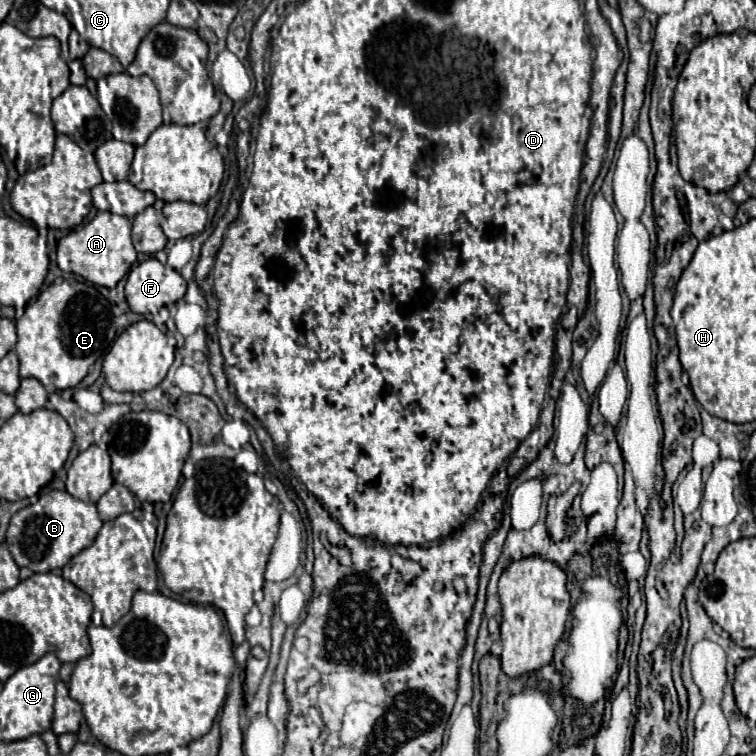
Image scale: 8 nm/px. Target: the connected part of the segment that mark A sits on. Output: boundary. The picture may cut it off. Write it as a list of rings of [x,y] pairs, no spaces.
[[[100,211],[92,221],[72,229],[66,237],[58,241],[58,267],[62,271],[80,275],[94,285],[102,285],[108,289],[116,287],[116,283],[124,275],[128,275],[130,267],[136,263],[136,249],[130,239],[130,229],[130,219],[120,215],[116,215],[114,219],[112,213]]]

